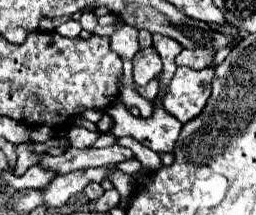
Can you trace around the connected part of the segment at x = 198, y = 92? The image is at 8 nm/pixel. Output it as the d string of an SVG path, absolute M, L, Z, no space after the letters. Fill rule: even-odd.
M177 68L177 78L167 88L167 94L163 98L163 106L167 112L171 112L179 122L189 122L195 118L209 94L211 94L211 78L213 70L191 70L191 68Z

